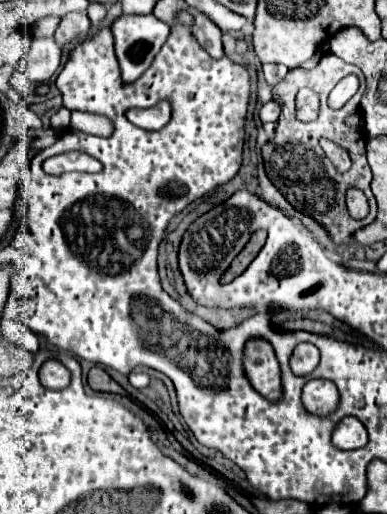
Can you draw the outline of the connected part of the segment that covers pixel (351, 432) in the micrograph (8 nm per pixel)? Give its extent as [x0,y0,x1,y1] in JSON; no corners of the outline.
[333,416,367,450]

